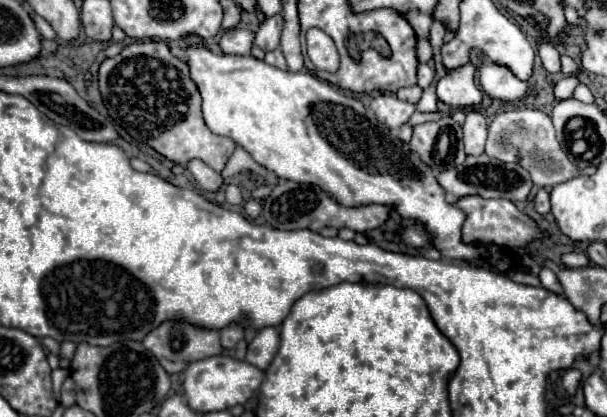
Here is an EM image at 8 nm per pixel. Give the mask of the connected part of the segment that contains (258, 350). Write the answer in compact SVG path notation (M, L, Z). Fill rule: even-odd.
M267 326L267 328L261 328L257 336L249 342L245 360L255 368L265 370L271 364L277 350L279 350L279 330L273 326Z

